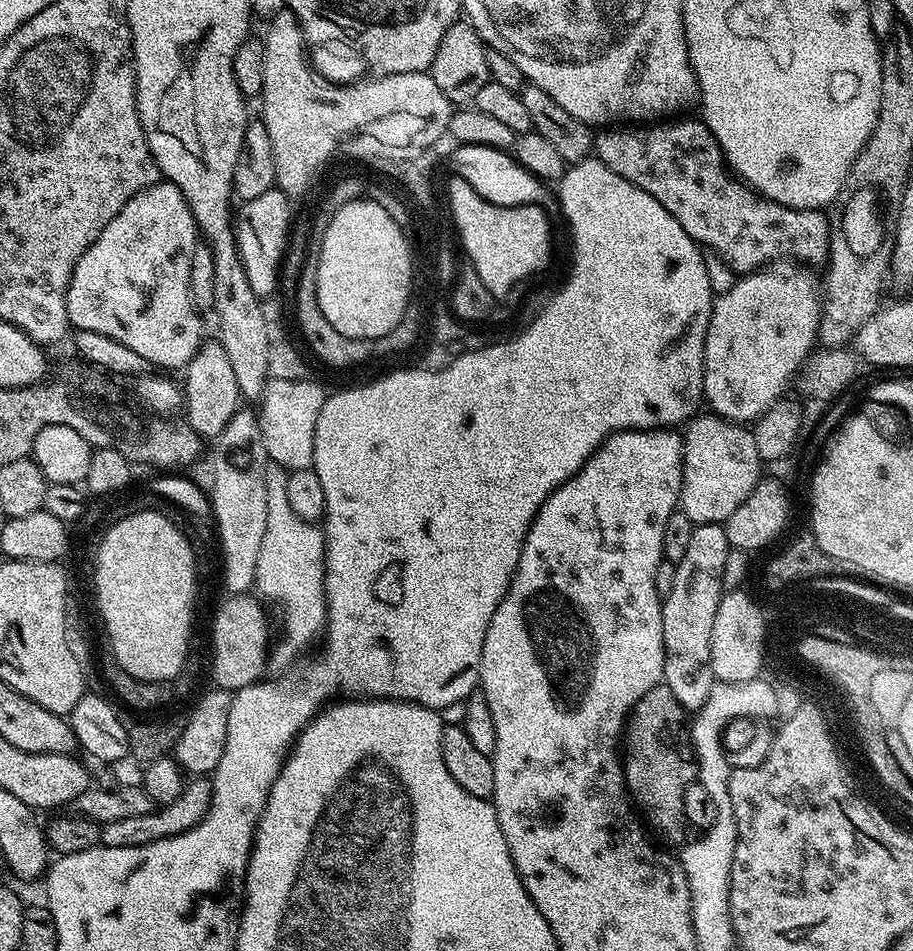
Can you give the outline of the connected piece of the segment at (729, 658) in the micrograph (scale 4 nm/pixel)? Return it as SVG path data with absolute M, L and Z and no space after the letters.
M737 590L725 591L720 598L718 614L714 614L714 634L710 634L710 658L712 659L712 674L719 683L741 684L757 679L761 675L760 667L765 667L764 656L760 650L761 621L756 608Z

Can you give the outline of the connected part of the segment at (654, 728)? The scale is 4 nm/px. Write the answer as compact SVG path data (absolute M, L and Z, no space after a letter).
M661 682L646 690L646 694L642 694L642 698L636 703L626 721L626 731L622 736L624 782L628 786L629 797L642 816L644 811L643 819L649 825L652 823L666 839L681 839L680 841L685 839L684 828L689 827L686 814L682 810L682 798L686 798L686 786L695 784L698 780L696 750L692 746L692 733L686 720L684 724L684 716L686 717L686 709L680 705L678 698L674 698L674 693Z

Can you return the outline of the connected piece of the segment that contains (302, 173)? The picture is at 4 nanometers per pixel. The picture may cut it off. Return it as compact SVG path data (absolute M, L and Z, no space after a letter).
M285 10L277 12L267 21L268 33L262 36L264 42L264 113L262 119L266 130L270 130L270 146L274 146L274 170L276 171L275 187L290 198L300 188L312 188L308 177L317 179L313 171L340 136L348 136L348 132L360 132L360 128L368 128L368 132L376 132L380 140L388 140L388 144L425 144L427 149L435 145L435 140L448 131L448 123L454 111L452 101L434 86L434 78L428 72L411 72L410 74L394 74L393 76L377 76L365 78L350 84L333 84L317 74L306 59L306 41L304 31L300 28L300 19Z

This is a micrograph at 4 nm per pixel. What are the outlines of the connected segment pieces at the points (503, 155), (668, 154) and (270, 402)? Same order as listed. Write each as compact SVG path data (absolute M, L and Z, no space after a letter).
M463 144L457 145L454 150L450 158L451 173L462 177L480 197L494 202L495 205L535 204L549 214L559 211L559 201L555 193L553 191L551 193L543 181L530 174L517 163L515 157L503 149Z
M676 118L671 122L652 122L647 126L605 127L603 130L597 131L594 136L595 159L600 160L610 170L614 170L614 174L618 174L622 178L626 178L634 186L646 190L646 194L650 194L650 198L654 198L654 202L658 202L658 206L662 206L662 210L666 210L666 214L670 214L670 218L674 218L674 222L678 222L678 226L682 226L682 230L686 230L686 234L690 234L690 238L696 241L701 249L707 250L713 256L717 256L727 268L732 269L737 274L747 274L763 269L765 266L771 265L768 264L771 260L788 260L784 262L795 262L800 266L823 265L828 258L829 217L824 217L825 213L815 208L791 208L790 206L782 206L773 200L767 200L765 196L759 196L753 188L748 187L743 180L733 175L728 165L724 163L724 151L720 148L720 143L714 138L712 131L704 124L703 119L684 119L688 118Z
M312 378L305 380L269 379L258 406L262 442L273 465L281 464L284 470L311 468L314 458L314 426L326 399Z

